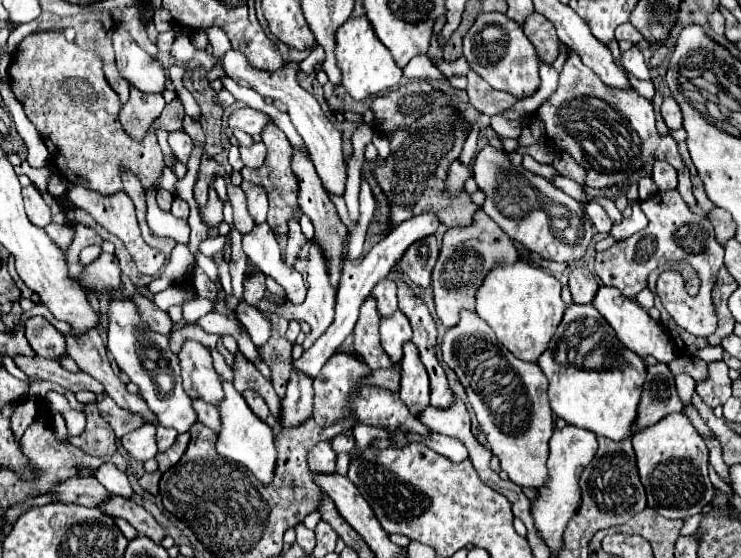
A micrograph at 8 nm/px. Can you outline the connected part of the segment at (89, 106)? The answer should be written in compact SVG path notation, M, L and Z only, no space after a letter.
M63 31L27 35L11 57L9 81L25 115L43 137L61 179L111 197L123 191L121 169L127 169L141 181L145 191L159 189L165 163L157 143L157 129L169 133L183 129L185 113L177 97L165 105L143 141L135 143L119 125L119 97L105 81L101 59L97 53L81 49L75 41L67 41Z

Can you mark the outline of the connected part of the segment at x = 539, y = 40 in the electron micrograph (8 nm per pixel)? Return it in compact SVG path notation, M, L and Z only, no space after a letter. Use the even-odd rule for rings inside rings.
M533 13L533 15L525 21L523 31L525 31L525 35L531 39L531 43L535 45L539 59L541 59L543 63L551 65L551 63L557 59L557 43L559 43L559 37L557 37L557 33L555 33L553 23L547 21L543 15Z

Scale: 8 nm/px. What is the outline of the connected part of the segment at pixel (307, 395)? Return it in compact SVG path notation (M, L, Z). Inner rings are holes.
M293 373L287 383L285 399L281 399L281 427L295 427L309 417L313 417L311 379L307 375Z

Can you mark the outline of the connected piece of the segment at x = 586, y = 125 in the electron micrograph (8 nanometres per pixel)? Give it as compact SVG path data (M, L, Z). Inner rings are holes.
M571 55L559 75L557 91L537 109L537 115L545 119L547 137L557 151L567 151L575 161L585 167L585 185L593 189L611 187L631 179L643 165L653 161L667 161L679 173L679 193L685 203L695 203L691 193L689 169L679 157L673 137L659 135L655 129L655 113L651 101L637 95L635 89L619 91L601 83L601 79L579 59Z

